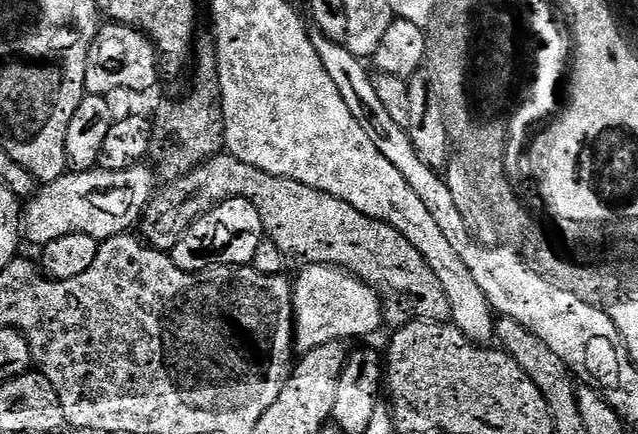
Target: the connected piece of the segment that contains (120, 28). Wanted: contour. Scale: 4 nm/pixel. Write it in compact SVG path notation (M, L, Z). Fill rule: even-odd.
M105 23L97 30L97 38L87 55L87 75L85 92L95 97L108 98L109 93L120 89L130 89L133 93L145 93L157 85L159 73L159 54L153 38L140 29L129 25Z

